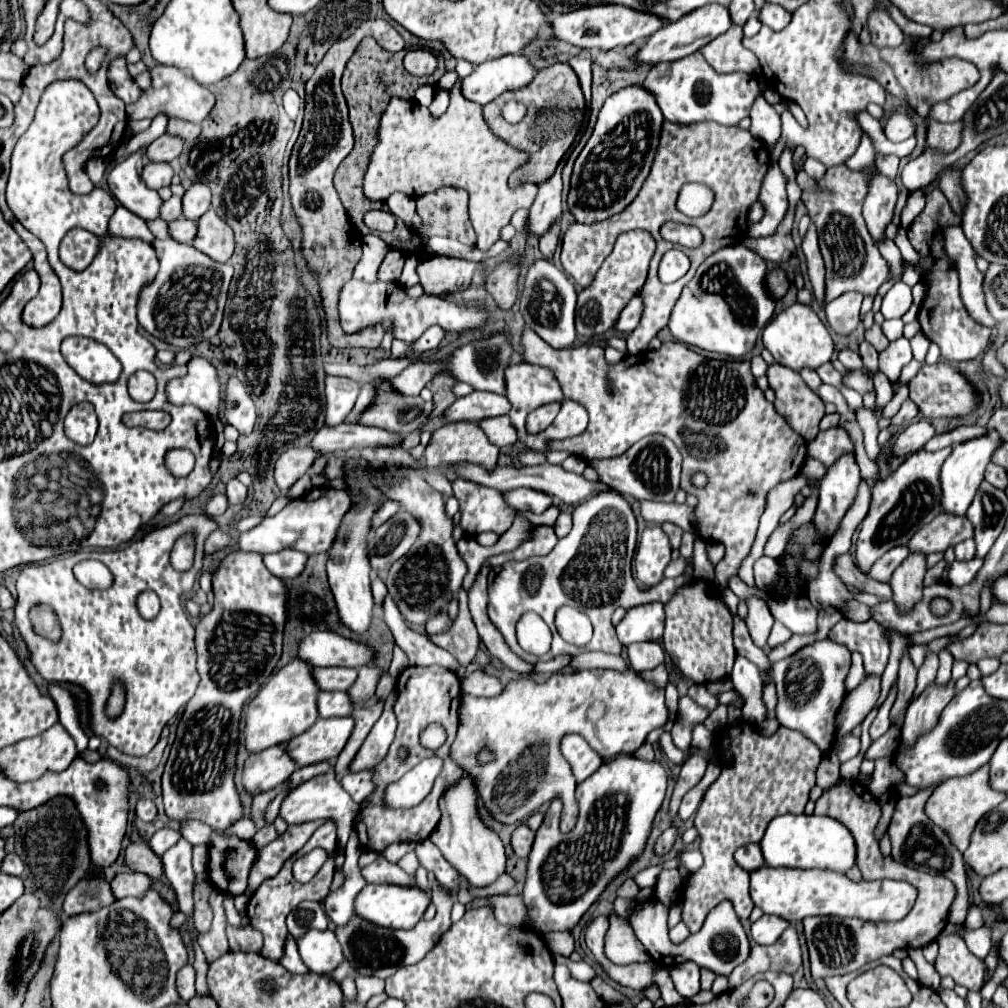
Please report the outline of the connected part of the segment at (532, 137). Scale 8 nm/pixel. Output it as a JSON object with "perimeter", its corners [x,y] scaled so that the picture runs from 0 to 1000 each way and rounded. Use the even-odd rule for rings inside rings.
{"perimeter":[[[551,63],[547,67],[535,69],[531,73],[529,81],[525,81],[525,85],[497,93],[495,97],[491,97],[489,101],[485,101],[479,107],[479,117],[485,125],[485,129],[493,137],[497,137],[501,143],[515,147],[515,149],[521,149],[525,153],[525,161],[521,161],[519,165],[515,165],[507,173],[509,187],[517,181],[537,183],[551,171],[559,153],[568,143],[568,139],[570,139],[570,135],[578,123],[578,115],[580,115],[580,99],[576,93],[572,73],[566,69],[564,63]],[[503,99],[515,99],[515,101],[523,103],[523,115],[519,117],[517,123],[507,125],[499,119],[497,107],[499,107],[499,103],[503,103]]]}

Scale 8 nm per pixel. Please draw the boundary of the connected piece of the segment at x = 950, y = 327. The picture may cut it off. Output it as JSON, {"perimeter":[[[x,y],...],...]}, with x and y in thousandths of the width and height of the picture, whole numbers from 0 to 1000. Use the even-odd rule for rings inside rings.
{"perimeter":[[[924,188],[920,192],[920,202],[918,202],[916,210],[906,218],[906,222],[902,226],[902,238],[906,240],[906,246],[912,252],[910,270],[914,272],[914,280],[920,284],[920,292],[913,304],[910,317],[912,317],[914,329],[934,345],[934,355],[939,359],[945,359],[945,361],[963,357],[963,355],[975,351],[979,347],[981,335],[983,335],[983,325],[965,317],[961,313],[961,310],[957,308],[955,298],[951,294],[951,276],[949,276],[947,260],[938,250],[936,228],[939,224],[951,224],[951,222],[953,222],[953,216],[945,210],[945,206],[941,204],[936,190]]]}

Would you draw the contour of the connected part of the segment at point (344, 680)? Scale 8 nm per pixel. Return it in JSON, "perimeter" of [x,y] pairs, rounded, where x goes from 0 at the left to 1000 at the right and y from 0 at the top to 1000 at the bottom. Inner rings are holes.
{"perimeter":[[[309,663],[309,669],[316,685],[344,685],[354,675],[354,665],[342,665],[342,663],[330,663],[330,665]]]}

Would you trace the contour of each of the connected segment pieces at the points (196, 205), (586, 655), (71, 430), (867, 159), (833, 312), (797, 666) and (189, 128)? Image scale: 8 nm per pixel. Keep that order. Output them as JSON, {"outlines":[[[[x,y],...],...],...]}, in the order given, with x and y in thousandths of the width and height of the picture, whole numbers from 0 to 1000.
{"outlines":[[[[193,181],[182,192],[182,216],[197,218],[209,204],[209,188],[201,181]]],[[[578,647],[569,651],[564,660],[568,667],[579,664],[610,664],[616,667],[625,663],[616,652],[599,647]]],[[[66,411],[64,433],[74,440],[86,442],[94,435],[94,411]]],[[[856,131],[856,137],[854,137],[854,141],[852,141],[852,145],[850,145],[850,151],[846,153],[846,157],[842,157],[840,163],[852,163],[852,167],[858,167],[858,165],[862,165],[862,163],[868,163],[868,161],[866,161],[866,153],[868,153],[866,141],[864,141],[864,137]]],[[[842,290],[842,292],[834,292],[834,296],[828,296],[826,300],[822,300],[818,304],[822,323],[832,331],[842,331],[844,327],[848,327],[848,323],[852,319],[854,298],[856,298],[856,292]]],[[[814,635],[795,643],[785,653],[765,661],[771,679],[769,710],[775,720],[799,728],[811,742],[820,748],[828,736],[828,710],[838,692],[838,671],[844,663],[844,647],[824,635]]],[[[170,117],[166,123],[166,133],[178,135],[182,139],[193,139],[197,135],[197,131],[199,131],[197,123],[189,123],[189,121],[184,121],[178,117]]]]}

